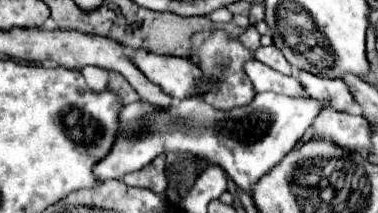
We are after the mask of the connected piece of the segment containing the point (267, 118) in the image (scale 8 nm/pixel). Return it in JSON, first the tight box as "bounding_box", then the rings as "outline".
{"bounding_box":[95,93,327,195],"outline":[[[257,93],[255,101],[231,111],[219,111],[197,97],[183,99],[167,111],[159,111],[147,103],[131,103],[121,111],[121,131],[111,153],[95,165],[95,177],[119,179],[125,173],[137,171],[151,163],[161,153],[191,153],[205,157],[211,165],[223,165],[231,181],[247,195],[253,195],[255,183],[269,173],[293,145],[311,127],[319,107],[327,103],[315,99],[281,97],[275,93]]]}

